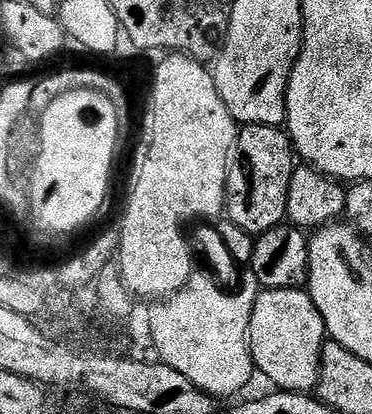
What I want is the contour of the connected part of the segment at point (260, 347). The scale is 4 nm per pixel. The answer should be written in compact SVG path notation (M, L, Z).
M303 288L260 291L247 337L251 339L251 357L258 375L272 380L276 389L300 394L311 394L318 389L321 354L329 337L310 292Z

